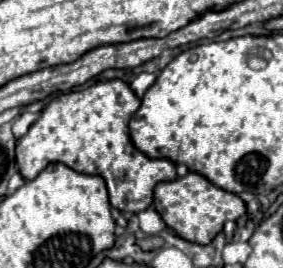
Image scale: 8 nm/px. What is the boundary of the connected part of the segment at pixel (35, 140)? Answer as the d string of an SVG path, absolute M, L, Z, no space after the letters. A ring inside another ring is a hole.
M121 80L97 82L85 90L53 98L39 114L27 134L17 140L17 166L25 180L33 180L49 164L61 162L85 176L101 176L107 182L111 206L137 214L153 202L153 188L159 182L175 180L171 160L151 160L129 140L129 122L141 100Z

